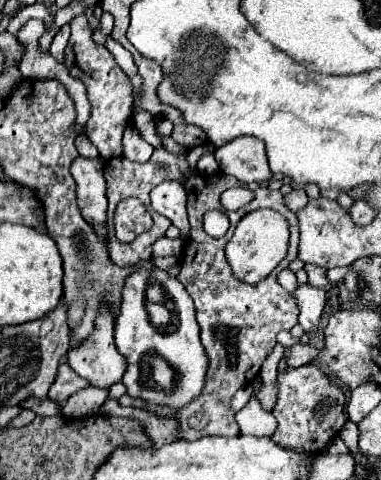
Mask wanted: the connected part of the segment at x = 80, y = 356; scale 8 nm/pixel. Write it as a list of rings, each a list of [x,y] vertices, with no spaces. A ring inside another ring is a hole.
[[[101,301],[101,307],[99,307],[99,315],[95,319],[93,333],[83,343],[75,343],[67,351],[67,363],[69,363],[69,367],[79,377],[85,377],[87,381],[91,381],[93,387],[111,387],[113,383],[121,381],[123,371],[125,371],[125,357],[115,349],[115,343],[113,343],[115,315],[107,307],[109,307],[109,303],[107,301]]]

